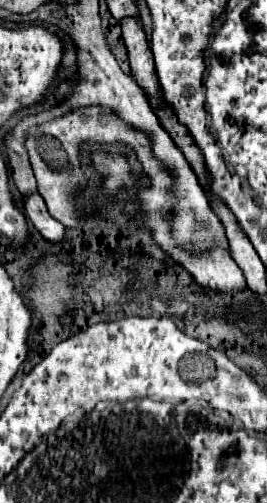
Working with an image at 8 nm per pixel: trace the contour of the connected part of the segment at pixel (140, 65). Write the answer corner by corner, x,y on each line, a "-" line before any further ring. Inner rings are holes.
123,17
121,21
123,41
129,51
131,73
139,87
143,87
149,95
149,103
157,103
157,77
153,75
153,57
149,55
149,43
145,31
137,17

